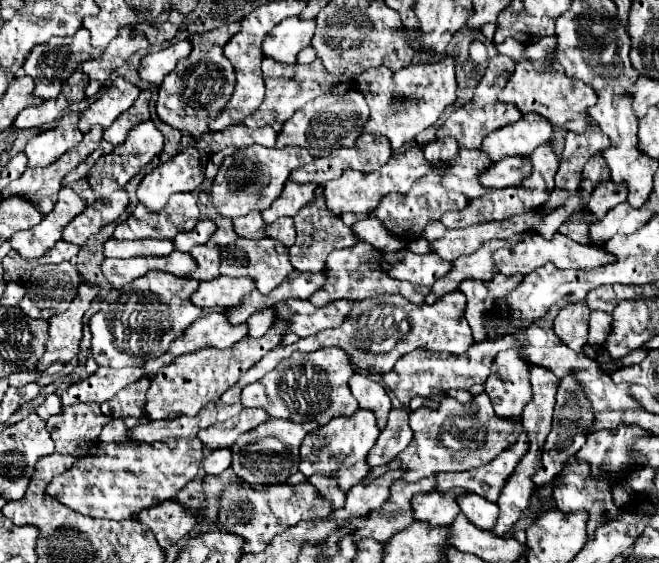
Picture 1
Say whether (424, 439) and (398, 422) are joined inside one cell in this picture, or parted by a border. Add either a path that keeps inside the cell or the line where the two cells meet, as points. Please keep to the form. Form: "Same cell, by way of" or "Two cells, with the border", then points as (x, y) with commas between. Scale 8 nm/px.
Two cells, with the border (372, 468), (390, 463), (402, 451), (405, 451), (413, 441), (414, 432), (409, 424), (409, 412)

